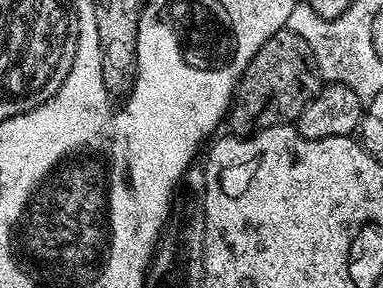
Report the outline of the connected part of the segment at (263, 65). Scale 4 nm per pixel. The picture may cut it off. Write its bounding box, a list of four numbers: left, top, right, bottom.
[228,29,323,137]

